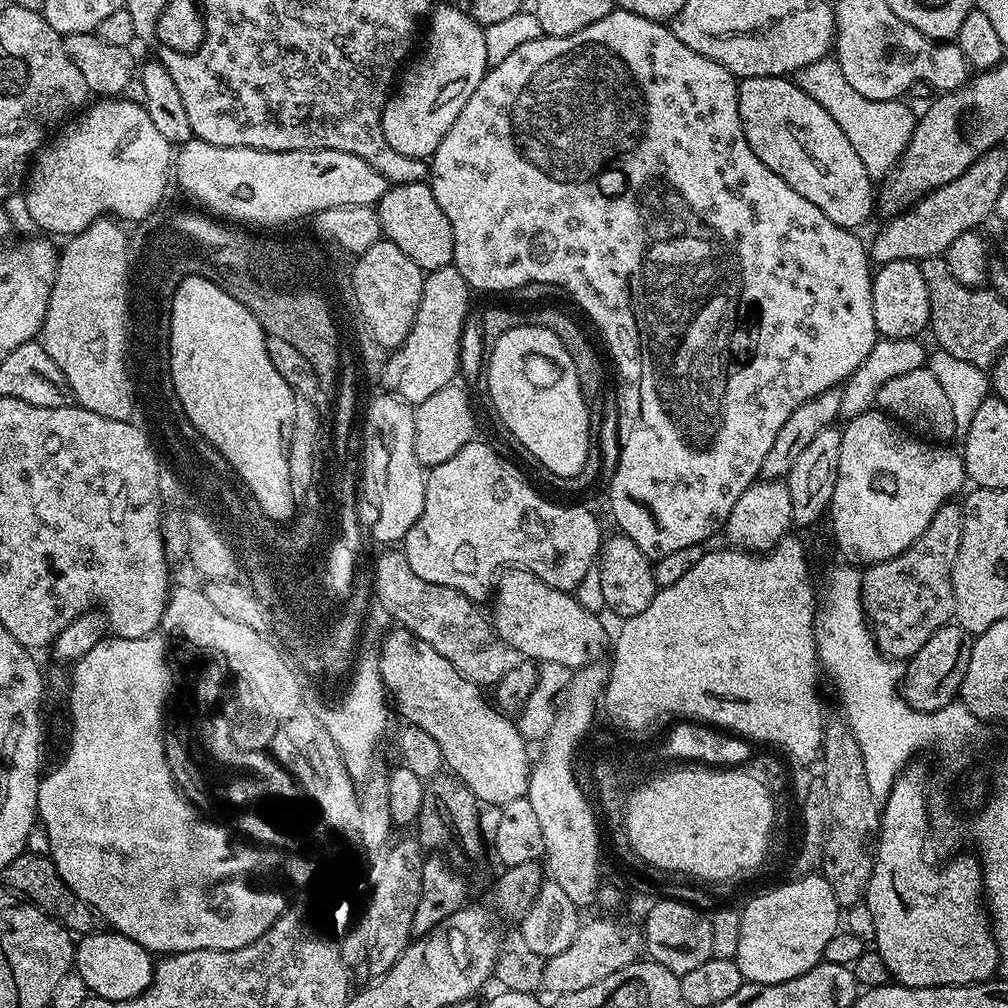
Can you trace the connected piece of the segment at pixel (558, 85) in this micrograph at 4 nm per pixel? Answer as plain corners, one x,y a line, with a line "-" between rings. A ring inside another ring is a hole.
613,10
613,12
611,12
611,13
610,13
610,14
609,14
609,15
608,15
608,16
607,16
607,17
606,17
606,18
602,18
602,19
601,19
601,20
599,20
599,21
598,21
598,22
594,22
594,23
593,23
593,24
591,24
591,25
590,25
590,26
586,26
586,27
585,27
585,28
583,28
583,29
582,29
582,30
578,30
578,31
577,31
577,32
575,32
575,33
574,33
574,34
570,34
570,35
569,35
569,36
546,36
546,35
542,35
542,37
540,37
540,39
538,39
538,40
534,40
534,41
530,41
530,42
526,42
526,44
525,44
525,45
522,45
522,46
520,46
520,47
518,47
518,49
516,49
516,50
514,50
514,52
513,52
513,53
512,53
512,54
510,54
510,56
509,56
509,57
508,57
508,58
506,58
506,59
504,59
504,60
502,60
502,62
500,62
500,63
498,63
498,64
494,64
494,65
491,65
491,67
489,67
489,69
488,69
488,71
487,71
487,72
485,72
485,73
484,73
484,77
483,77
483,78
482,78
482,82
478,82
478,86
477,86
477,87
476,87
476,89
475,89
475,90
474,90
474,94
470,94
470,102
466,102
466,106
465,106
465,107
464,107
464,109
463,109
463,110
462,110
462,114
458,114
458,118
454,118
454,126
450,126
450,130
446,130
446,138
442,138
442,142
438,142
438,150
434,150
434,154
433,154
433,155
432,155
432,157
431,157
431,158
430,158
430,187
431,187
431,189
432,189
432,193
433,193
433,194
434,194
434,198
435,198
435,199
436,199
436,201
437,201
437,202
438,202
438,206
442,206
442,214
446,214
446,218
450,218
450,230
454,230
454,258
453,258
453,259
452,259
452,264
453,264
453,265
454,265
454,267
455,267
455,268
457,268
457,270
459,270
459,272
460,272
460,273
461,273
461,274
462,274
462,278
466,278
466,282
467,282
467,283
468,283
468,286
469,286
469,288
471,288
471,289
473,289
473,290
475,290
475,291
476,291
476,292
477,292
477,293
480,293
480,292
512,292
512,291
514,291
514,290
515,290
515,288
524,288
524,287
526,287
526,286
527,286
527,284
553,284
553,286
554,286
554,287
556,287
556,288
561,288
561,290
562,290
562,291
564,291
564,292
569,292
569,294
570,294
570,295
572,295
572,300
573,300
573,302
574,302
574,303
576,303
576,304
577,304
577,306
578,306
578,307
580,307
580,308
581,308
581,310
582,310
582,311
584,311
584,312
585,312
585,314
586,314
586,315
588,315
588,316
589,316
589,318
590,318
590,319
592,319
592,320
593,320
593,322
594,322
594,323
596,323
596,324
597,324
597,326
598,326
598,327
600,327
600,332
601,332
601,334
602,334
602,335
604,335
604,340
605,340
605,342
606,342
606,343
608,343
608,348
609,348
609,350
610,350
610,351
612,351
612,356
613,356
613,358
614,358
614,359
616,359
616,364
617,364
617,366
618,366
618,367
620,367
620,376
621,376
621,378
622,378
622,379
624,379
624,380
625,380
625,382
626,382
626,383
628,383
628,389
626,389
626,390
625,390
625,392
624,392
624,432
625,432
625,434
626,434
626,435
628,435
628,437
626,437
626,438
625,438
625,440
624,440
624,445
622,445
622,446
621,446
621,448
620,448
620,461
618,461
618,462
617,462
617,464
616,464
616,473
614,473
614,474
613,474
613,476
612,476
612,485
610,485
610,486
609,486
609,488
608,488
608,504
609,504
609,506
610,506
610,507
612,507
612,516
613,516
613,518
614,518
614,519
616,519
616,524
617,524
617,526
618,526
618,527
620,527
620,528
617,528
617,529
619,529
619,531
620,531
620,532
621,532
621,533
623,533
623,535
626,535
626,536
628,536
628,537
630,537
630,539
631,539
631,540
632,540
632,541
633,541
633,542
634,542
634,546
638,546
638,550
642,550
642,554
646,554
646,555
647,555
647,556
648,556
648,558
649,558
649,560
651,560
651,561
653,561
653,562
655,562
655,561
658,561
658,560
661,560
661,559
662,559
662,558
666,558
666,554
670,554
670,553
672,553
672,552
673,552
673,550
682,550
682,549
683,549
683,548
684,548
684,547
685,547
685,546
694,546
694,545
695,545
695,544
704,544
704,543
705,543
705,542
708,542
708,539
710,539
710,538
711,538
711,536
712,536
712,535
714,535
714,534
715,534
715,532
717,532
717,533
719,533
719,532
720,532
720,531
721,531
721,529
723,529
723,526
724,526
724,523
725,523
725,522
726,522
726,521
727,521
727,520
728,520
728,519
729,519
729,518
730,518
730,510
734,510
734,502
738,502
738,498
742,498
742,494
743,494
743,493
744,493
744,491
746,491
746,490
747,490
747,488
749,488
749,487
750,487
750,486
751,486
751,484
755,484
755,483
757,483
757,480
758,480
758,477
759,477
759,476
760,476
760,475
761,475
761,473
763,473
763,470
764,470
764,463
765,463
765,462
766,462
766,453
768,453
768,451
769,451
769,450
770,450
770,446
774,446
774,438
778,438
778,430
782,430
782,426
783,426
783,424
784,424
784,423
786,423
786,418
790,418
790,414
794,414
794,410
798,410
798,406
802,406
802,402
806,402
806,401
807,401
807,400
809,400
809,399
810,399
810,398
814,398
814,397
815,397
815,396
817,396
817,395
818,395
818,394
822,394
822,393
823,393
823,392
825,392
825,390
827,390
827,389
828,389
828,388
835,388
835,387
837,387
837,386
840,386
840,385
843,385
843,383
844,383
844,381
846,381
846,380
848,380
848,379
850,379
850,378
851,378
851,377
852,377
852,375
853,375
853,374
854,374
854,370
858,370
858,366
862,366
862,362
866,362
866,354
870,354
870,350
871,350
871,349
872,349
872,348
873,348
873,346
875,346
875,344
876,344
876,341
877,341
877,339
878,339
878,333
877,333
877,331
876,331
876,323
875,323
875,322
874,322
874,310
873,310
873,309
872,309
872,277
873,277
873,275
874,275
874,272
873,272
873,269
872,269
872,268
871,268
871,267
870,267
870,252
869,252
869,249
868,249
868,248
867,248
867,247
866,247
866,244
865,244
865,241
864,241
864,244
863,244
863,242
862,242
862,241
860,241
860,240
859,240
859,238
858,238
858,237
856,237
856,235
857,235
857,233
856,233
856,232
855,232
855,231
853,231
853,229
850,229
850,228
843,228
843,227
842,227
842,226
838,226
838,225
837,225
837,224
835,224
835,223
834,223
834,222
830,222
830,218
826,218
826,214
822,214
822,210
818,210
818,206
814,206
814,202
806,202
806,198
802,198
802,194
798,194
798,190
790,190
790,186
786,186
786,182
782,182
782,178
778,178
778,174
774,174
774,170
770,170
770,169
769,169
769,168
767,168
767,167
766,167
766,166
762,166
762,162
761,162
761,161
760,161
760,159
759,159
759,158
758,158
758,154
754,154
754,150
750,150
750,146
749,146
749,145
748,145
748,143
747,143
747,142
746,142
746,134
745,134
745,133
744,133
744,131
743,131
743,130
742,130
742,122
741,122
741,121
740,121
740,115
739,115
739,114
738,114
738,94
737,94
737,93
736,93
736,89
737,89
737,87
738,87
738,80
737,80
737,77
735,77
735,76
733,76
733,75
732,75
732,72
731,72
731,71
730,71
730,70
726,70
726,66
722,66
722,65
721,65
721,64
719,64
719,63
718,63
718,62
714,62
714,61
713,61
713,60
711,60
711,59
710,59
710,58
706,58
706,57
705,57
705,56
703,56
703,55
702,55
702,54
698,54
698,50
690,50
690,46
685,46
685,45
684,45
684,44
683,44
683,43
682,43
682,42
678,42
678,38
677,38
677,37
676,37
676,36
675,36
675,35
674,35
674,34
673,34
673,32
672,32
672,30
671,30
671,27
669,27
669,25
668,25
668,24
667,24
667,23
664,23
664,22
661,22
661,21
658,21
658,20
647,20
647,19
646,19
646,18
642,18
642,17
641,17
641,16
639,16
639,15
638,15
638,14
634,14
634,13
633,13
633,12
625,12
625,11
623,11
623,10

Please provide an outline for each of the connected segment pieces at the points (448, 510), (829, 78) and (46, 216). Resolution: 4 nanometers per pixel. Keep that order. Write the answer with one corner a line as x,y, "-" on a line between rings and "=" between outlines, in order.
473,438
469,444
462,446
462,450
458,450
458,454
454,454
454,458
431,468
424,489
426,498
422,514
418,522
410,526
402,541
406,562
410,562
410,570
414,570
418,578
426,578
426,582
434,582
438,586
450,586
471,600
483,601
487,592
489,595
494,577
509,566
525,568
555,588
575,590
578,582
582,582
597,563
602,551
600,524
590,509
579,508
576,504
563,508
539,496
535,486
510,461
503,460
480,438
=
835,58
802,66
794,74
794,79
802,91
810,94
810,98
814,98
814,102
818,102
818,106
822,106
822,110
826,110
826,114
830,114
838,126
842,126
842,134
850,138
850,146
854,146
858,158
862,158
862,166
866,166
869,176
883,178
895,168
910,142
918,119
917,113
912,113
903,104
903,99
871,100
858,94
858,90
850,86
846,74
842,74
842,66
838,66
=
100,98
95,102
89,103
79,115
69,119
31,161
23,195
26,206
30,206
30,218
34,218
41,233
67,238
86,230
95,220
109,214
121,221
137,217
160,194
162,171
174,164
173,145
158,134
143,103
127,98

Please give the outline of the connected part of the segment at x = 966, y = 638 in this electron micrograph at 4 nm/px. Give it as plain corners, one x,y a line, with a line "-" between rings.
955,622
942,625
926,638
926,646
911,656
904,670
902,695
911,708
920,712
942,710
959,697
962,678
966,678
966,666
970,666
973,639
973,633

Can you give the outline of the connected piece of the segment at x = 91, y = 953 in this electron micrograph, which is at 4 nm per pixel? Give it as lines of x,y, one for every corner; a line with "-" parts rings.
97,930
81,935
75,945
74,971
82,978
82,982
86,982
91,995
123,1002
138,998
138,994
151,986
153,953
134,942
134,938
126,938
115,930

